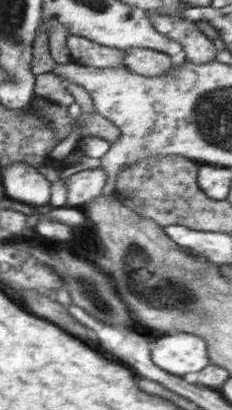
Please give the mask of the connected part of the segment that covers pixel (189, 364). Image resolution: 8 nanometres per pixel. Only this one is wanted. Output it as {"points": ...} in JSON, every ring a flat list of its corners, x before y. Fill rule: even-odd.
{"points":[[173,333,154,340,151,361,164,372,182,377,210,364,207,342,192,333]]}

